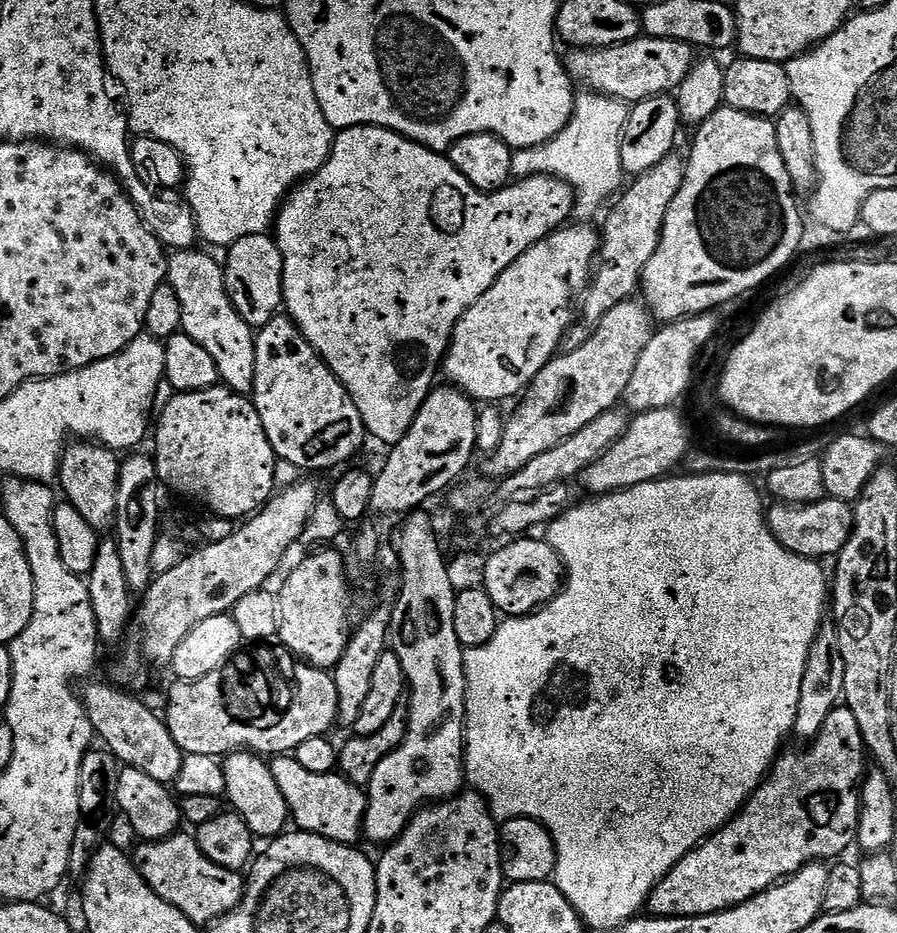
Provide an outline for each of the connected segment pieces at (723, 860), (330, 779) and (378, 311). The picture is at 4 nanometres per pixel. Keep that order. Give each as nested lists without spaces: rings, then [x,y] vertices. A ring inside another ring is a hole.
[[[846,706],[835,708],[830,714],[830,718],[826,718],[826,722],[822,722],[822,730],[807,745],[805,752],[788,752],[781,751],[776,757],[776,763],[768,770],[768,775],[763,784],[753,792],[739,814],[732,819],[729,824],[719,828],[715,834],[708,837],[699,844],[694,850],[690,850],[690,854],[686,854],[686,858],[682,858],[675,866],[673,866],[667,874],[662,877],[653,889],[652,895],[648,897],[647,907],[650,909],[651,915],[654,916],[705,916],[706,914],[714,914],[722,910],[730,910],[734,906],[738,906],[742,902],[746,902],[750,898],[754,898],[758,894],[762,894],[767,888],[772,888],[781,880],[787,880],[788,877],[803,870],[807,864],[817,862],[828,862],[833,858],[840,858],[848,847],[856,844],[856,831],[860,825],[860,786],[866,775],[866,767],[864,768],[864,760],[866,761],[866,749],[862,742],[862,734],[858,730],[858,721],[854,719],[854,714],[850,714],[850,710]]]
[[[292,754],[275,757],[270,767],[274,782],[278,782],[278,790],[282,790],[282,798],[286,798],[291,819],[299,831],[318,834],[327,840],[349,846],[361,843],[368,805],[365,789],[361,785],[351,784],[347,778],[336,772],[310,774],[310,770],[302,767]]]
[[[345,128],[333,139],[332,153],[329,154],[328,161],[317,170],[314,176],[309,176],[307,180],[301,180],[288,193],[284,203],[281,204],[280,211],[277,212],[274,221],[274,239],[278,250],[282,254],[282,266],[284,267],[284,308],[286,309],[287,315],[291,316],[292,321],[299,326],[300,332],[306,338],[306,342],[310,342],[310,346],[314,346],[314,350],[326,362],[328,369],[336,375],[338,382],[342,382],[342,386],[350,394],[354,406],[358,406],[358,414],[362,414],[364,431],[371,439],[373,436],[374,439],[381,440],[385,446],[391,446],[397,444],[405,436],[410,430],[410,426],[414,422],[414,418],[418,414],[422,402],[426,402],[428,393],[432,391],[434,385],[437,383],[436,372],[438,376],[444,363],[444,355],[448,352],[448,344],[452,341],[456,323],[462,318],[462,314],[466,314],[466,310],[470,306],[474,306],[474,302],[478,302],[478,298],[482,298],[482,294],[486,294],[486,290],[490,290],[490,286],[494,286],[494,282],[498,282],[498,278],[506,270],[506,266],[510,266],[515,260],[522,258],[522,254],[526,254],[526,250],[530,250],[532,244],[536,244],[542,238],[546,238],[551,232],[555,232],[557,228],[565,227],[569,223],[575,207],[576,193],[572,191],[568,183],[564,180],[559,180],[556,176],[533,174],[523,177],[519,182],[509,183],[507,188],[500,188],[497,192],[483,192],[474,186],[470,186],[470,182],[466,182],[466,178],[462,178],[462,174],[458,174],[458,170],[454,170],[454,166],[449,162],[447,155],[435,152],[433,148],[427,148],[425,144],[408,140],[405,136],[399,136],[398,133],[391,132],[385,128]]]

